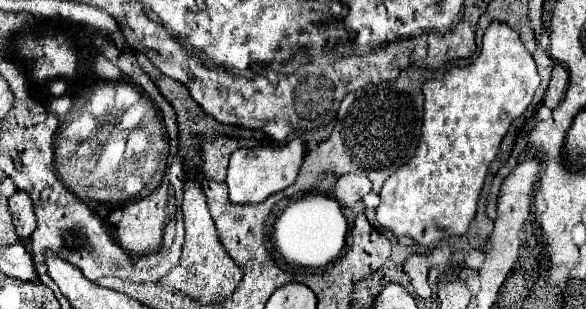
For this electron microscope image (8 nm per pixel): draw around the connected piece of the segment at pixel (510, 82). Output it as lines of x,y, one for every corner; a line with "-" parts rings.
491,22
485,30
483,50
471,66
451,68
439,80
427,80
423,84
424,116
421,128
421,142
415,156
393,172
381,188
381,204
377,208
377,222
397,236
409,236
417,244
431,248
441,238
461,236
467,232
475,218
479,192
483,188
489,164
495,160
499,144
507,134
511,122
527,110
541,78
533,56
521,44
521,38
513,28
501,22

